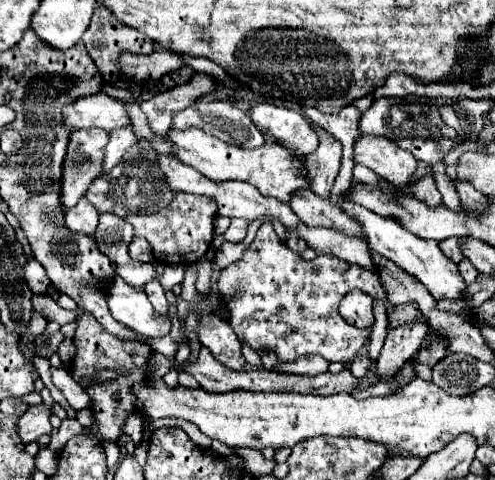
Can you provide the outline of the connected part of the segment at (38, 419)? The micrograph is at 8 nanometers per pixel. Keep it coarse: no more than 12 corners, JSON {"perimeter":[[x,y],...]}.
{"perimeter":[[45,403],[27,409],[17,433],[25,445],[51,433],[53,411]]}

